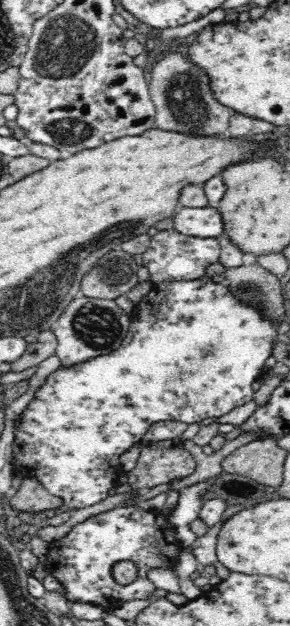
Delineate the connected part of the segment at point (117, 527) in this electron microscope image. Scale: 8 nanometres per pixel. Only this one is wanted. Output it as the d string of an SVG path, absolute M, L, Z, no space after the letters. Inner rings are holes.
M121 506L99 513L94 517L87 518L71 528L65 537L50 543L49 555L45 568L51 576L59 580L65 588L65 599L71 602L93 603L98 606L113 607L114 605L136 599L151 598L155 590L153 583L149 581L148 573L155 567L167 567L175 569L177 562L177 550L182 547L176 542L176 533L173 525L165 521L161 513L149 511L140 506ZM129 559L134 561L139 568L139 576L131 585L117 585L111 579L111 567L116 561Z

